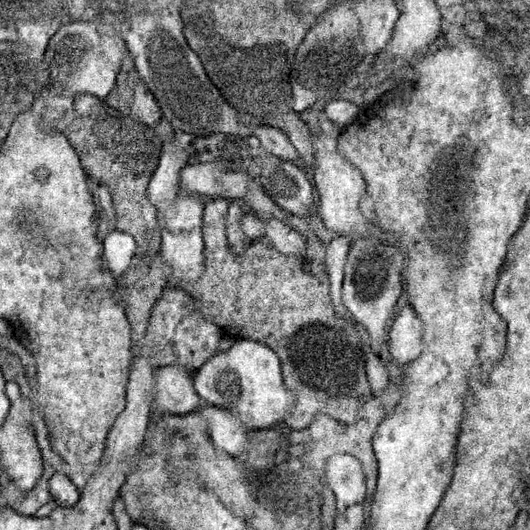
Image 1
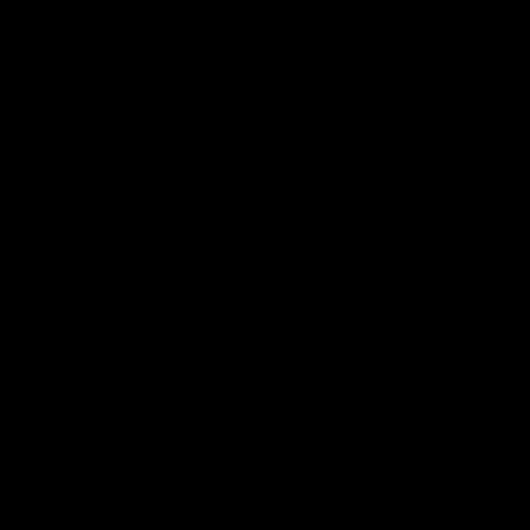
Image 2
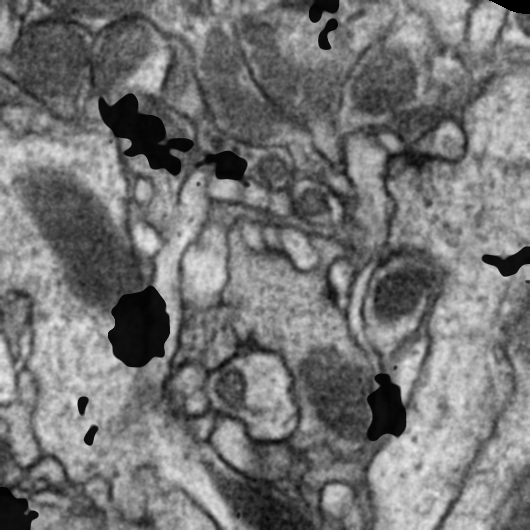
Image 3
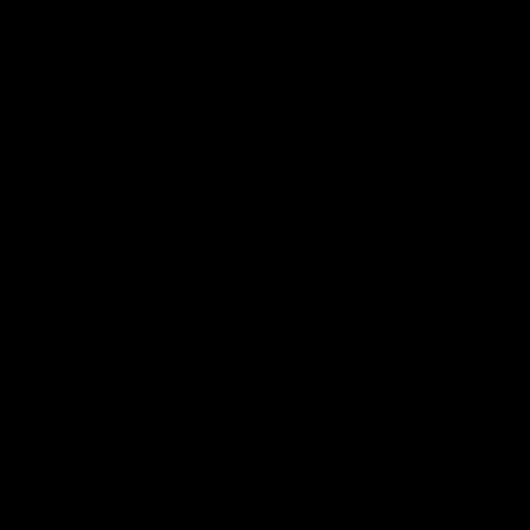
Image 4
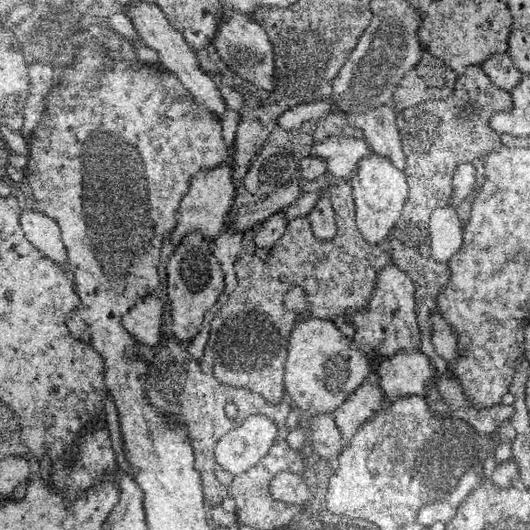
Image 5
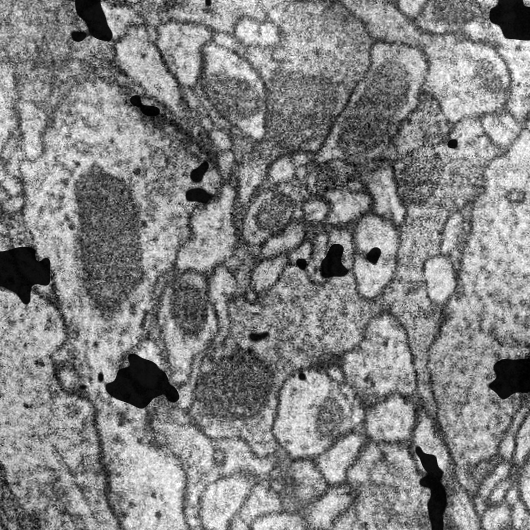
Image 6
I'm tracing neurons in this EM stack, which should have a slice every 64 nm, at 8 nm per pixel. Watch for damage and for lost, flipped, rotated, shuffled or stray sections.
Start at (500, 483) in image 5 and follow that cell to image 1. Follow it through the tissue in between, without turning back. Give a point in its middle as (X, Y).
(62, 490)

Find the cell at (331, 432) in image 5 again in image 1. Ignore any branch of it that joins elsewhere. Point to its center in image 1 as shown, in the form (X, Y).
(261, 445)

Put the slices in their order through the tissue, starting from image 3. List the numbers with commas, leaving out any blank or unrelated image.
3, 1, 6, 5

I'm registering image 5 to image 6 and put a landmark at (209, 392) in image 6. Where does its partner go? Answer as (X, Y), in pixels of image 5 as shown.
(216, 347)

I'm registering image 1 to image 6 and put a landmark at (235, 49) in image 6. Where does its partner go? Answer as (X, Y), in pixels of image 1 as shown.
(319, 20)

